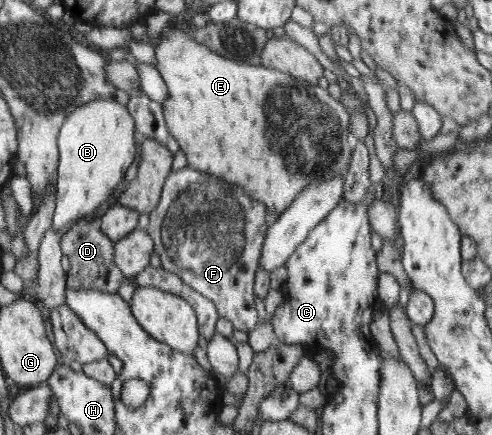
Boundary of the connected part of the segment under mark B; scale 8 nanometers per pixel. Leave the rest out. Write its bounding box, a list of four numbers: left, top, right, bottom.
[51,98,138,231]

